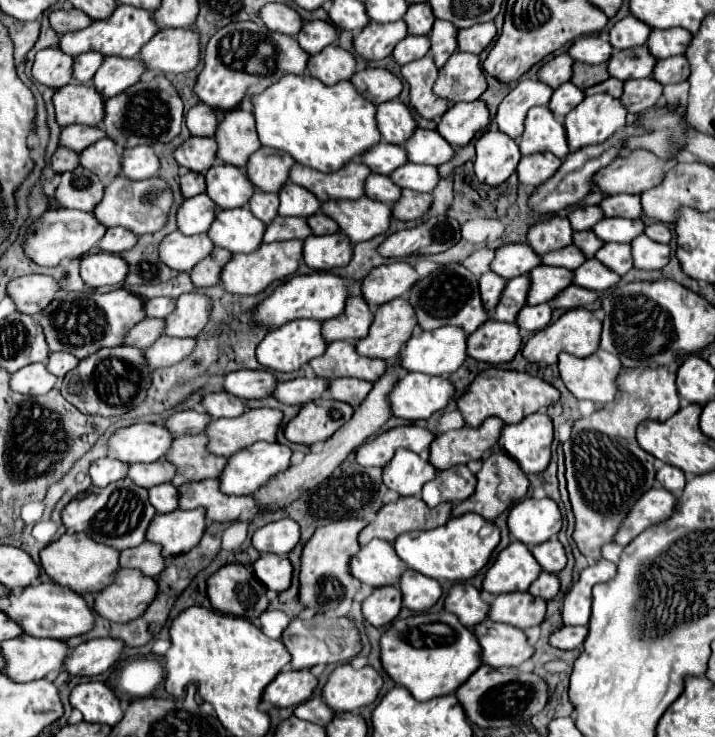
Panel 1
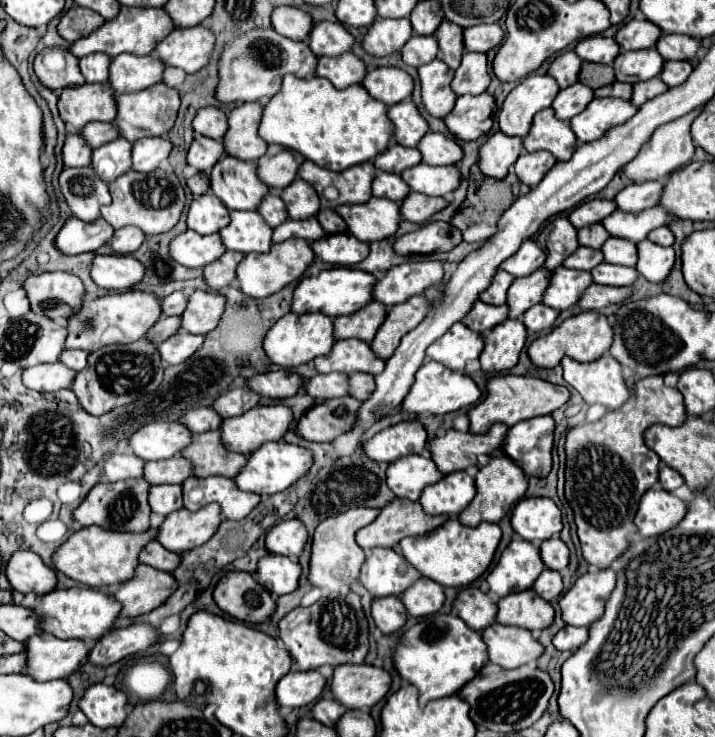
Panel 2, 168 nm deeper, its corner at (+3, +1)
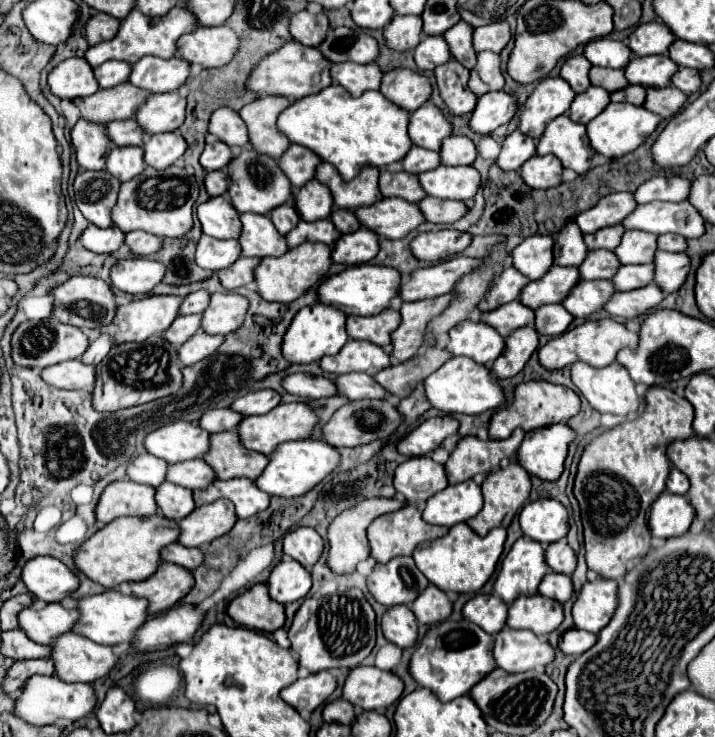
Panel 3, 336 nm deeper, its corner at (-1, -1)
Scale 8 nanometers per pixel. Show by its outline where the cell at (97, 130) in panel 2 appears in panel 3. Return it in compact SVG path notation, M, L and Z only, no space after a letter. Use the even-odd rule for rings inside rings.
M120 120L120 122L108 122L106 124L106 134L112 140L114 146L142 146L144 142L144 132L140 132L136 120Z

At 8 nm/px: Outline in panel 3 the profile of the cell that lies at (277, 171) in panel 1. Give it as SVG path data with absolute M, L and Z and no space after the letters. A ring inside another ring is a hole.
M290 144L290 148L278 158L278 166L294 188L302 188L308 180L312 180L320 162L322 160L312 150L296 144Z

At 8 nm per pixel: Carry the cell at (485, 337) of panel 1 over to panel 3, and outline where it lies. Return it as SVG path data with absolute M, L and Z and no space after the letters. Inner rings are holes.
M532 324L514 330L506 338L506 346L504 346L500 358L496 358L490 364L490 372L496 378L516 376L524 368L524 364L528 362L528 358L532 356L532 352L536 348L538 348L538 332L534 330Z

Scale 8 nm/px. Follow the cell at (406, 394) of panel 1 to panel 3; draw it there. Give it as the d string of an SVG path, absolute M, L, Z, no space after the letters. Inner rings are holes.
M464 356L450 358L448 362L444 362L436 372L432 372L424 380L424 386L426 398L432 408L438 408L446 414L482 414L486 410L496 410L504 404L504 394L490 376L490 370Z

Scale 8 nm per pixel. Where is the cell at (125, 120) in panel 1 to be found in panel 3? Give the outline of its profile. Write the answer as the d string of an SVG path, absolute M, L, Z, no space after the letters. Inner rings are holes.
M178 92L150 94L136 110L134 120L148 136L160 132L174 132L184 122L184 108L186 98L182 98Z

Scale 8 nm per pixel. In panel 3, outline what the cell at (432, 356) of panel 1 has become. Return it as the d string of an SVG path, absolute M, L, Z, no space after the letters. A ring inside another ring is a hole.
M460 322L450 332L450 342L446 350L452 356L472 358L476 364L494 362L504 348L502 336L488 324L482 322Z

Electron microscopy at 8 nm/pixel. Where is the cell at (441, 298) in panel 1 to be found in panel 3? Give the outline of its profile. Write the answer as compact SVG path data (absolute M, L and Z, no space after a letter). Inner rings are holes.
M516 300L516 302L508 302L496 308L494 312L480 314L480 322L496 328L496 332L502 338L508 338L516 328L534 322L534 312Z

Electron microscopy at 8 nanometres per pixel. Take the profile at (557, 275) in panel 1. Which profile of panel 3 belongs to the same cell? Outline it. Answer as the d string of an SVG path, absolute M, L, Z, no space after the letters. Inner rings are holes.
M580 280L562 300L562 306L576 318L588 318L604 306L604 300L612 296L612 290L610 280Z

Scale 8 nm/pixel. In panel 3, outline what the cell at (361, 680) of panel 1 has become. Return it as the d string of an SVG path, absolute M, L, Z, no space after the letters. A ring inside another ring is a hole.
M356 666L350 670L344 682L342 698L360 710L384 710L402 696L402 690L404 690L404 684L394 672L384 672L376 666Z

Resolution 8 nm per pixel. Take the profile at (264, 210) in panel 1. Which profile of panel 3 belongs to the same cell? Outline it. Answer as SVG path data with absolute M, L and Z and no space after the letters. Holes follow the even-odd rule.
M282 204L280 208L274 208L268 216L280 234L290 232L300 222L300 216L296 216L296 210L290 204Z

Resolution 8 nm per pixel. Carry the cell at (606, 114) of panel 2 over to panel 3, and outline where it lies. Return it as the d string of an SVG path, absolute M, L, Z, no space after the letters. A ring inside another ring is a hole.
M610 102L598 116L596 120L592 120L586 130L588 130L588 138L590 138L590 146L606 156L606 158L620 158L628 152L634 152L648 134L654 132L654 128L658 126L660 122L660 116L656 116L654 112L642 108L642 106L634 106L634 104L628 104L628 102L620 102L620 104L614 104Z

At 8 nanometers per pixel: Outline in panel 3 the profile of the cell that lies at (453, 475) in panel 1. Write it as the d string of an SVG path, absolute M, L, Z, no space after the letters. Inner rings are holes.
M474 480L450 484L426 500L422 518L430 524L454 526L466 522L482 510L482 492Z

